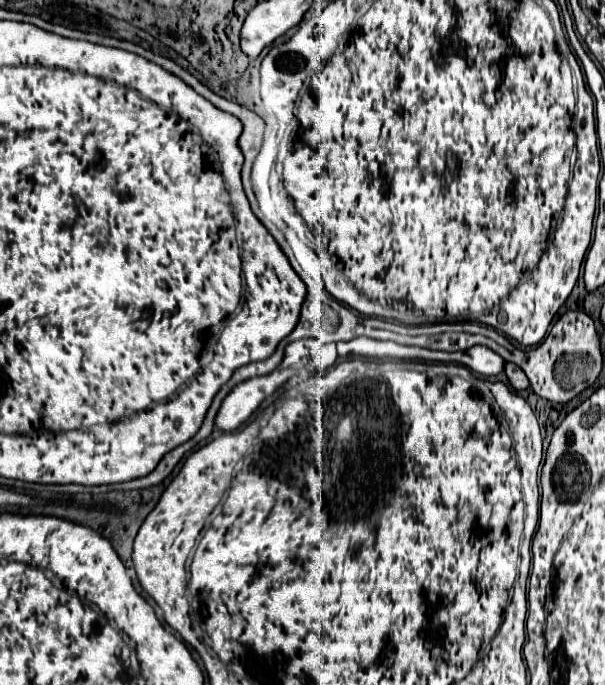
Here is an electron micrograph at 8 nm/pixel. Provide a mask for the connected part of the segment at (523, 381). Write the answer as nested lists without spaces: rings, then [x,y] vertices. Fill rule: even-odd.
[[[506,362],[506,364],[504,364],[504,374],[508,376],[510,384],[512,384],[516,390],[524,390],[524,388],[528,388],[528,378],[526,378],[526,374],[524,374],[516,364]]]

